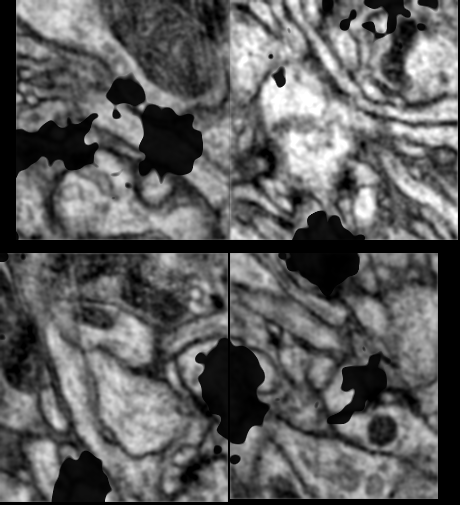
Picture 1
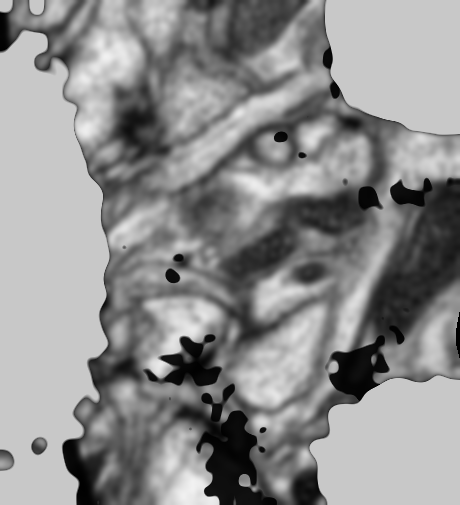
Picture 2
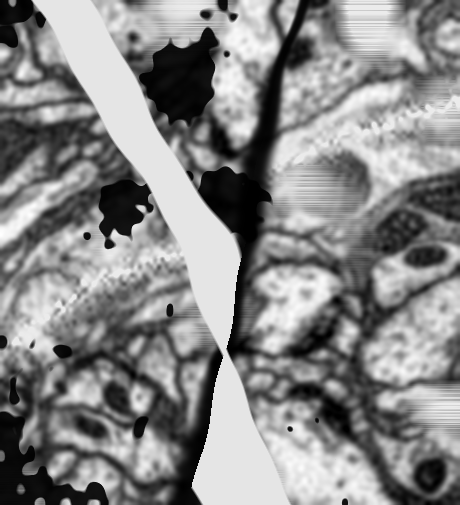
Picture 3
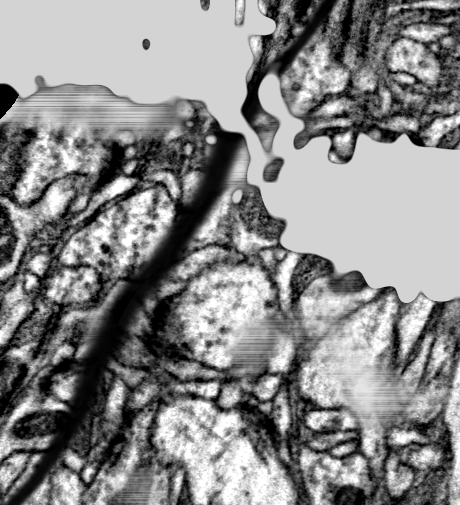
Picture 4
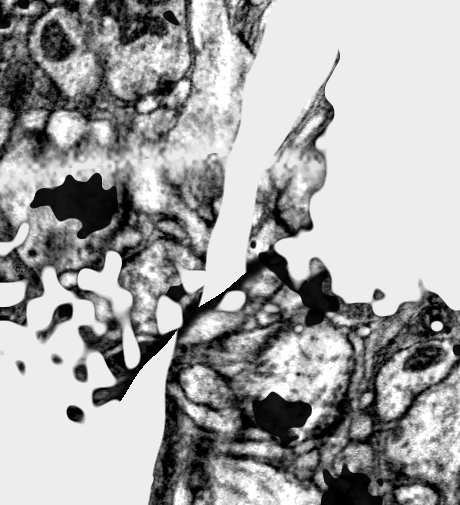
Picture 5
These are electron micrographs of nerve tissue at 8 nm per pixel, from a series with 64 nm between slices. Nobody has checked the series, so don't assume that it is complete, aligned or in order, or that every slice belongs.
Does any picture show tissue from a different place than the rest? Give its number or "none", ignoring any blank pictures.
none

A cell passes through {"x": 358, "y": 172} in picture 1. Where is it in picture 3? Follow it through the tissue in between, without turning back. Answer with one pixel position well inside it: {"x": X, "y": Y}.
{"x": 204, "y": 132}

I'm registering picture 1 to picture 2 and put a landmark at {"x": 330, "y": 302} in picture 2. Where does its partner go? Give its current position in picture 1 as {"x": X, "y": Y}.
{"x": 84, "y": 348}

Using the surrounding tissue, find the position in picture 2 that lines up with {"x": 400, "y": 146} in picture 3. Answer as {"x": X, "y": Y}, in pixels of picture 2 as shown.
{"x": 278, "y": 166}

